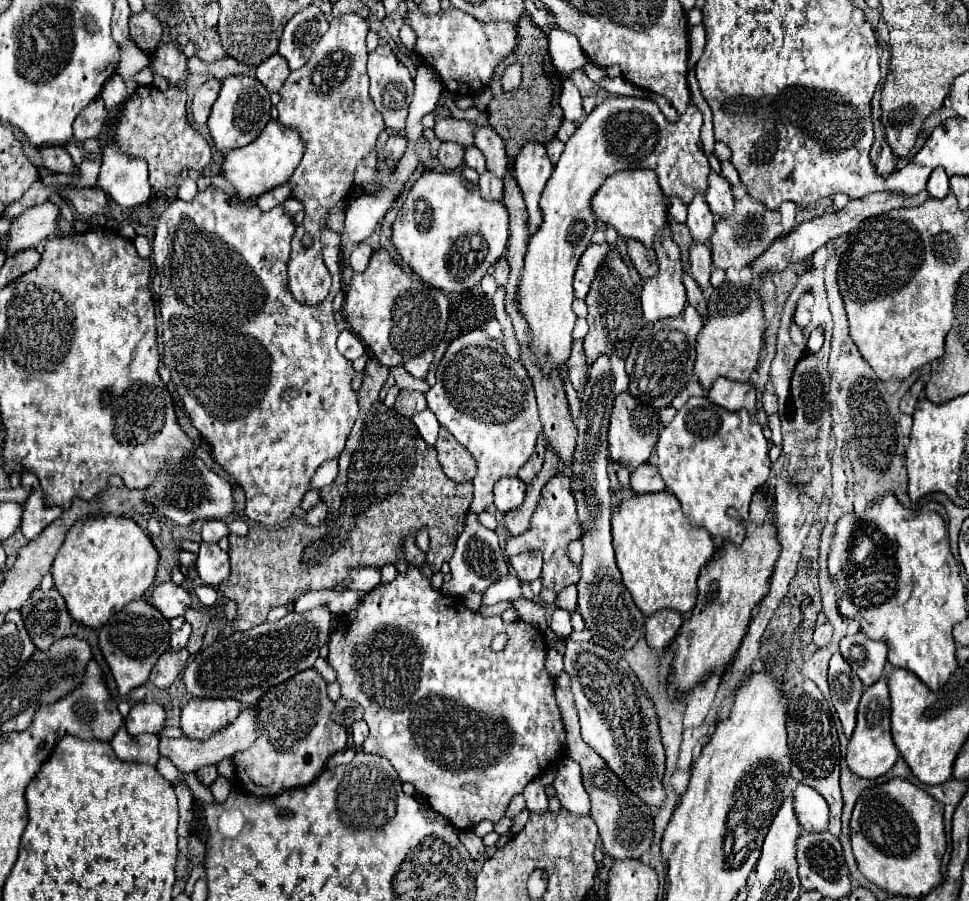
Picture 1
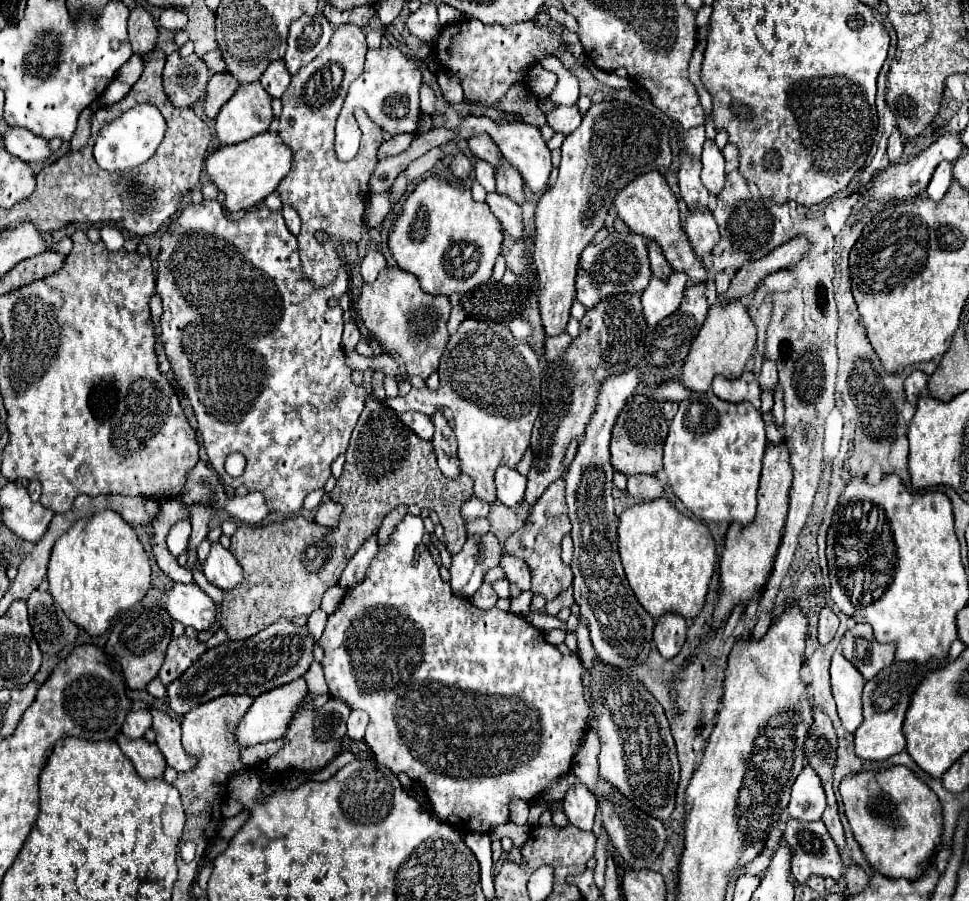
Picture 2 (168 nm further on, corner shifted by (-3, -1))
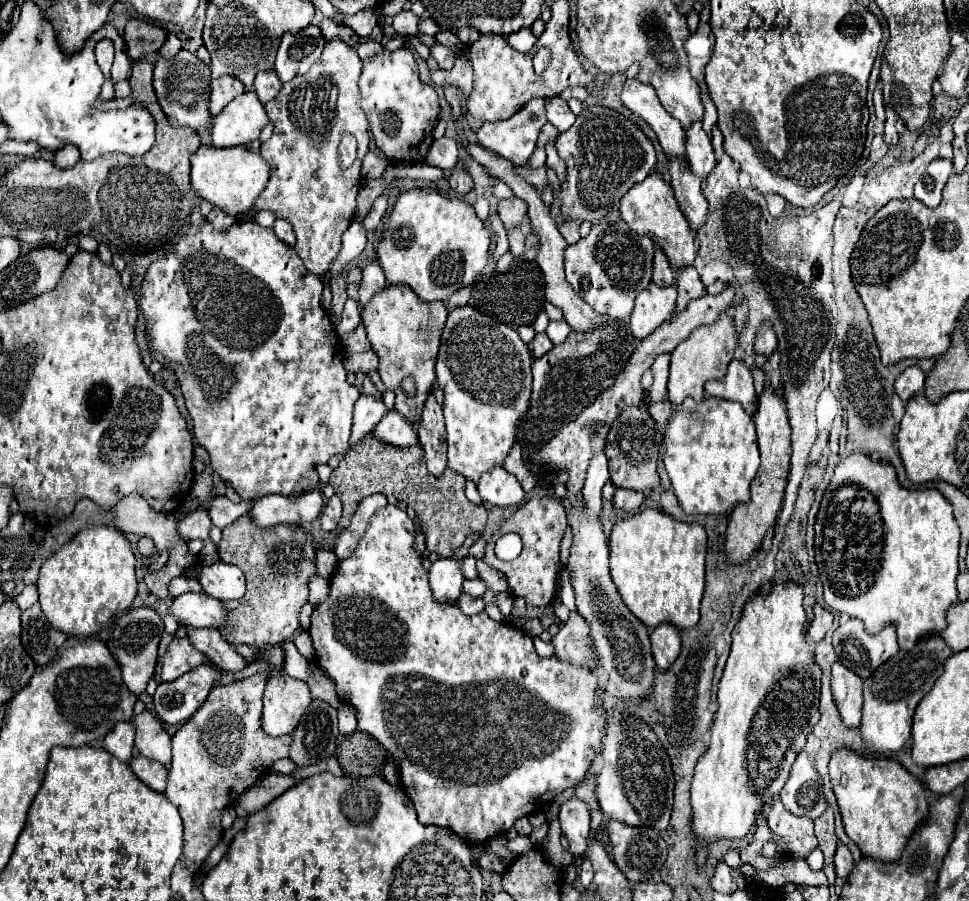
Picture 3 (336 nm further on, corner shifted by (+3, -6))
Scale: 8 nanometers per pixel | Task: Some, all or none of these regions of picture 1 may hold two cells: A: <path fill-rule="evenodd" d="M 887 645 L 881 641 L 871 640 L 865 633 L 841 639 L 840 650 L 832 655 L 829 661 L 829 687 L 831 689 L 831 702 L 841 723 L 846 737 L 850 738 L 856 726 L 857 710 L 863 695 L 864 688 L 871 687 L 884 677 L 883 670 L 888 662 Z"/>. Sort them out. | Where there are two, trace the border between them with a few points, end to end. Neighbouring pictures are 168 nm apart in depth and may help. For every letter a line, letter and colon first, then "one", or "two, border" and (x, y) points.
A: two, border (839, 650), (842, 658), (857, 675), (864, 687)

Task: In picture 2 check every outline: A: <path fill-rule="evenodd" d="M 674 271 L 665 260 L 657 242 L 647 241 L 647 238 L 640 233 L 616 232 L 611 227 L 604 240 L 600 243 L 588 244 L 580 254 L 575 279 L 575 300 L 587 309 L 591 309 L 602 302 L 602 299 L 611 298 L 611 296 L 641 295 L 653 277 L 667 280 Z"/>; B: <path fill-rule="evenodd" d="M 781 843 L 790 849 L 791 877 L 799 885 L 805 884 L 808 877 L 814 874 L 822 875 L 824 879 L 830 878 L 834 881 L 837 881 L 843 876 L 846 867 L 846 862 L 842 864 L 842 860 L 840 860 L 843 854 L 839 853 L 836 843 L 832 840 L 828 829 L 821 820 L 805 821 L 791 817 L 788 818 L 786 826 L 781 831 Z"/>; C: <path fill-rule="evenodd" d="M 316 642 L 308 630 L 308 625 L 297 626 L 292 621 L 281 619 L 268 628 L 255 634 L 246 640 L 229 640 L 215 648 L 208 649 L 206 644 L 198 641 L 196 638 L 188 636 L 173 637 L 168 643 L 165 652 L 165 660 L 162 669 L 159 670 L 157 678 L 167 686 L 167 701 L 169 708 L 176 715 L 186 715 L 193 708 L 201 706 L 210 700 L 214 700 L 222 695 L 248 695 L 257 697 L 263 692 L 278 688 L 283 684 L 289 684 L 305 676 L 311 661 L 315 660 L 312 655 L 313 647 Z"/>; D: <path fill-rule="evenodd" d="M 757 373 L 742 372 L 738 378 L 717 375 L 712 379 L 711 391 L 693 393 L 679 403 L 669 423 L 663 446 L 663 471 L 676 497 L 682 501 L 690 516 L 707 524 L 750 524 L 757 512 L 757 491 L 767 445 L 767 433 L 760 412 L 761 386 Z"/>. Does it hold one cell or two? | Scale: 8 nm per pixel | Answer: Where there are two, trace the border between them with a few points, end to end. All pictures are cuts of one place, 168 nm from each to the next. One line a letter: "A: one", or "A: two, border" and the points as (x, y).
A: two, border (647, 241), (649, 266), (653, 276)
B: one
C: two, border (209, 649), (202, 653), (167, 687)
D: two, border (711, 391), (726, 401), (741, 402), (746, 400), (758, 409)

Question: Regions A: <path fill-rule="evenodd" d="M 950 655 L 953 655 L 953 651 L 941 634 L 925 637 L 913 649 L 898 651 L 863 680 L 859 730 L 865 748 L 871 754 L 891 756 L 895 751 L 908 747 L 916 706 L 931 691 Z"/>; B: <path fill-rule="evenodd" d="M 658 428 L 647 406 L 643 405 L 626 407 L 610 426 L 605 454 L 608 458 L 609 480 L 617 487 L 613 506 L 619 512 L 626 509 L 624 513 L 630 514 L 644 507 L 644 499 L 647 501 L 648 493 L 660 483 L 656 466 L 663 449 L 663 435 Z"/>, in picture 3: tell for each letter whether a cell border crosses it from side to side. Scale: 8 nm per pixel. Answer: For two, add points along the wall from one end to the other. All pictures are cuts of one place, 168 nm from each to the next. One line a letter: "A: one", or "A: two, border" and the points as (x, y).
A: one
B: two, border (617, 488), (622, 486), (624, 488), (640, 490), (646, 495)

